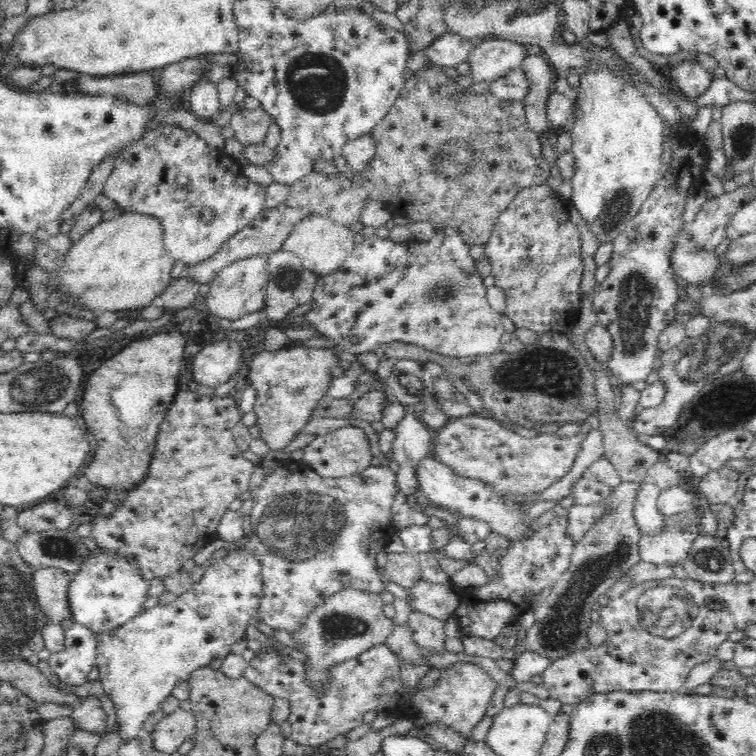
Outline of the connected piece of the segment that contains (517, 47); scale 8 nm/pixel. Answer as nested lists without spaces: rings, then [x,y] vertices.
[[[488,38],[471,49],[468,62],[474,82],[493,81],[518,68],[532,48],[510,39]]]

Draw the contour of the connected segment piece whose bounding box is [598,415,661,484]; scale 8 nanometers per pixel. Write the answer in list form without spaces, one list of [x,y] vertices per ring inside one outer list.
[[[616,415],[612,419],[600,417],[599,421],[603,458],[612,465],[620,481],[638,484],[644,481],[661,452],[638,440],[632,427],[620,423]]]

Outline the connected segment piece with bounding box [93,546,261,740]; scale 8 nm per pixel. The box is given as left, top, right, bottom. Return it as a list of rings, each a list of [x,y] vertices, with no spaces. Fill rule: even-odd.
[[[246,547],[230,548],[224,558],[212,563],[208,563],[206,570],[198,582],[192,583],[190,588],[187,588],[184,592],[176,595],[176,598],[168,604],[156,604],[156,606],[150,606],[150,608],[144,609],[140,614],[137,614],[134,618],[131,618],[129,622],[124,622],[122,626],[110,628],[110,630],[94,631],[94,638],[96,641],[94,664],[98,668],[100,684],[104,688],[104,694],[108,698],[112,699],[114,708],[116,709],[117,721],[122,725],[122,740],[125,738],[138,735],[141,731],[141,726],[144,720],[148,718],[153,712],[156,712],[161,708],[164,701],[173,693],[174,688],[180,682],[187,682],[188,677],[198,668],[208,667],[209,664],[216,659],[223,659],[227,654],[231,653],[231,648],[238,642],[238,640],[244,638],[247,624],[252,618],[255,619],[255,614],[259,605],[259,598],[261,595],[261,576],[259,573],[260,565],[258,560],[254,558],[254,555]]]

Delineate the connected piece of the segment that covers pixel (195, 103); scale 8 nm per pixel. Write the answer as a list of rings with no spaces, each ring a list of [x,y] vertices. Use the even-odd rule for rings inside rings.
[[[207,79],[198,82],[190,91],[191,113],[201,120],[212,121],[222,109],[219,104],[217,84]]]

